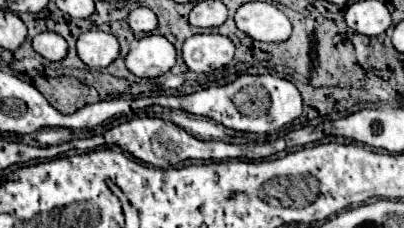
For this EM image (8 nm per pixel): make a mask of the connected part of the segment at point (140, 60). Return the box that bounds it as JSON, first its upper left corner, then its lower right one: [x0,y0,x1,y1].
[126,35,176,77]

